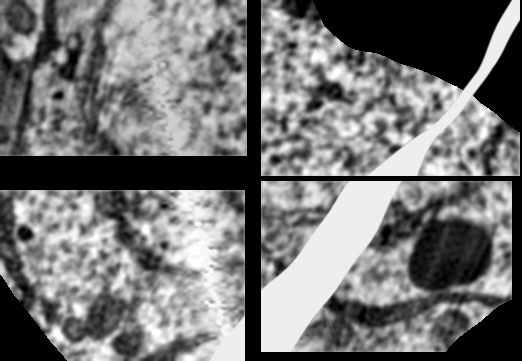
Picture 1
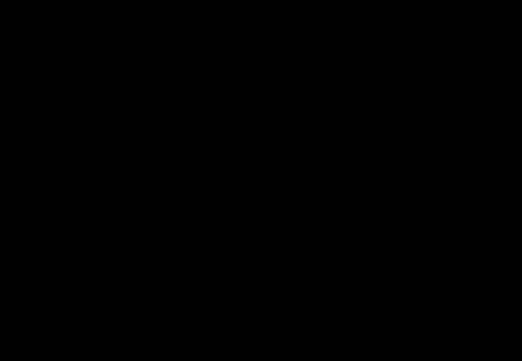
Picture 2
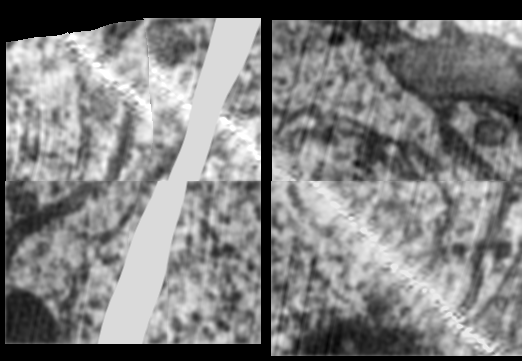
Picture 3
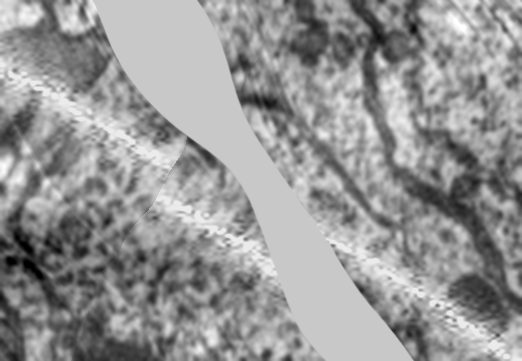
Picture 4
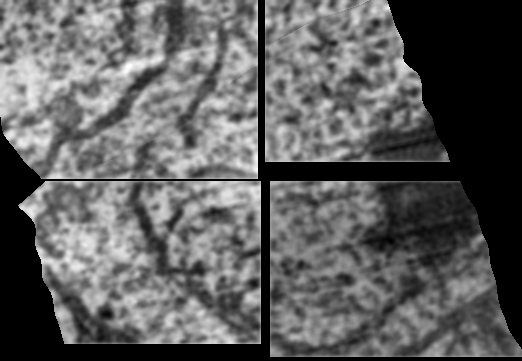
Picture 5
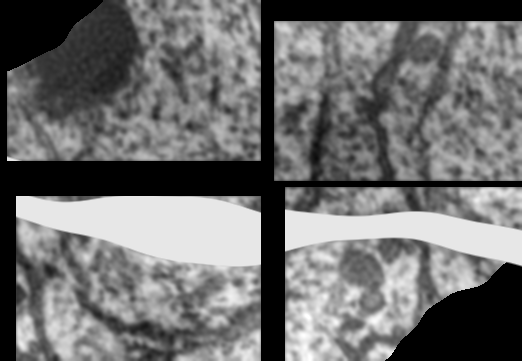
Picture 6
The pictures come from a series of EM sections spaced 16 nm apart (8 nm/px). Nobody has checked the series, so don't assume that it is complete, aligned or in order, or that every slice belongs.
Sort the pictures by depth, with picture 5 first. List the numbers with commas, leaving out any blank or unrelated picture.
5, 4, 3, 6, 1

